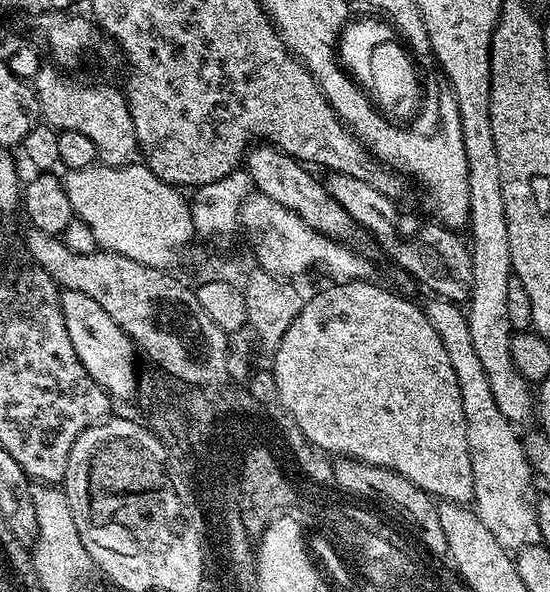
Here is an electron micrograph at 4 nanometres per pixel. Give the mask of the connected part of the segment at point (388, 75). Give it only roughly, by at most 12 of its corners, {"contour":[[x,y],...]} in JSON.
{"contour":[[381,17],[339,33],[339,59],[386,119],[420,102],[411,53]]}

